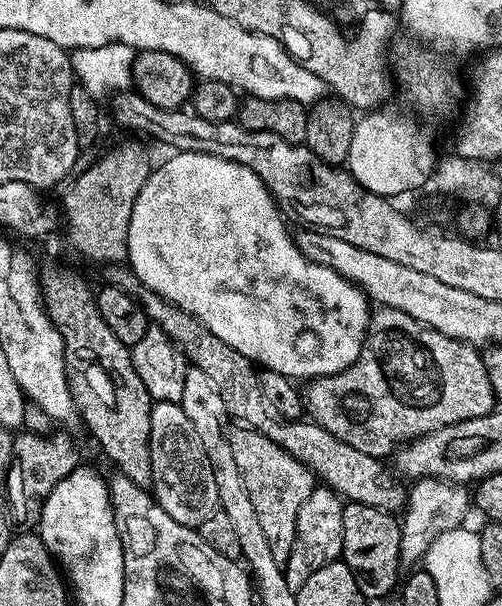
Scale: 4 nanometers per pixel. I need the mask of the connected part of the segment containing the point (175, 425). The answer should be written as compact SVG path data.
M157 401L150 409L150 417L152 495L168 518L176 518L176 522L196 530L208 514L219 511L216 474L212 474L212 462L204 454L204 442L200 442L200 434L188 422L181 404Z

